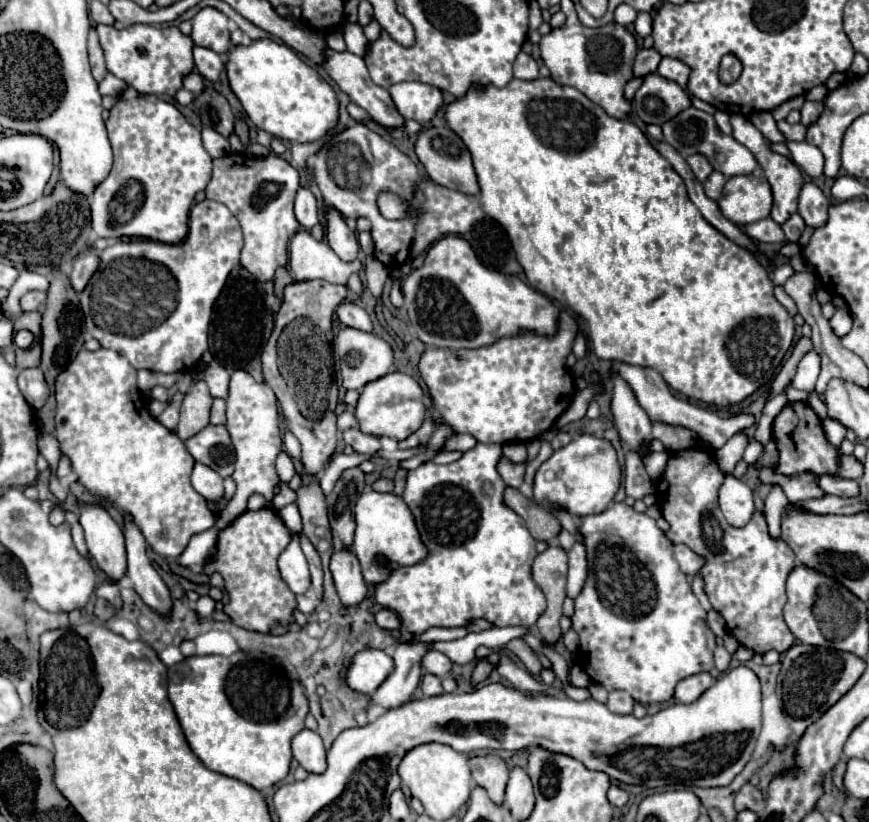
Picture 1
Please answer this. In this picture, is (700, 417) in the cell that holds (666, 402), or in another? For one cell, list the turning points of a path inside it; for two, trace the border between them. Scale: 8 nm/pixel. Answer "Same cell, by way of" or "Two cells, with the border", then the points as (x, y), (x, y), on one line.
Same cell, by way of (683, 406)

